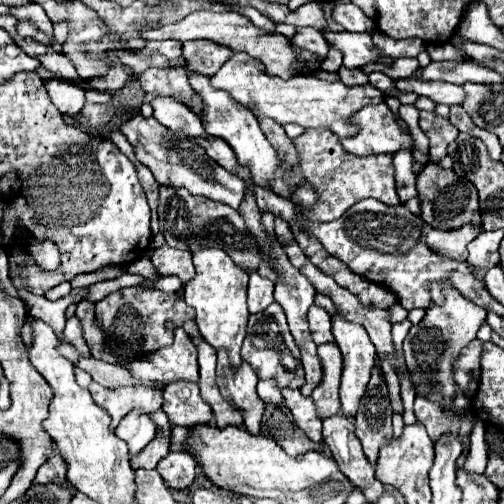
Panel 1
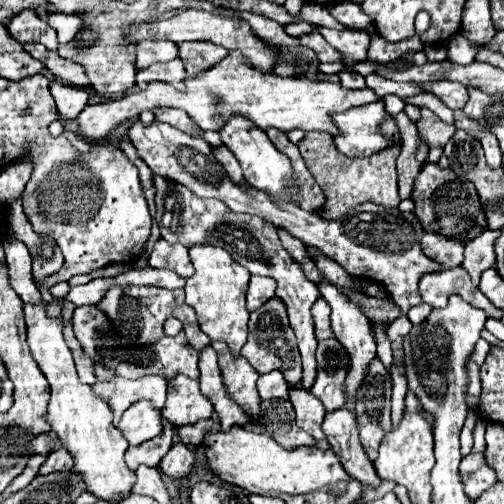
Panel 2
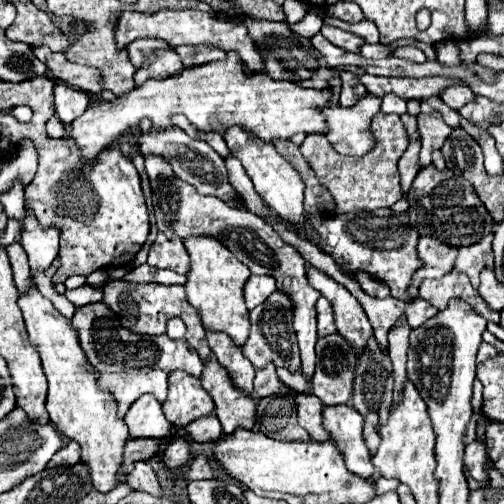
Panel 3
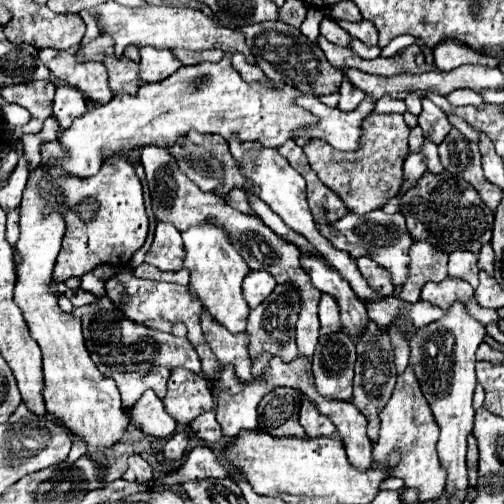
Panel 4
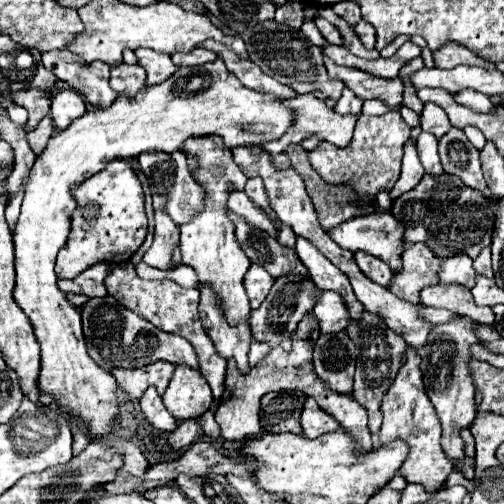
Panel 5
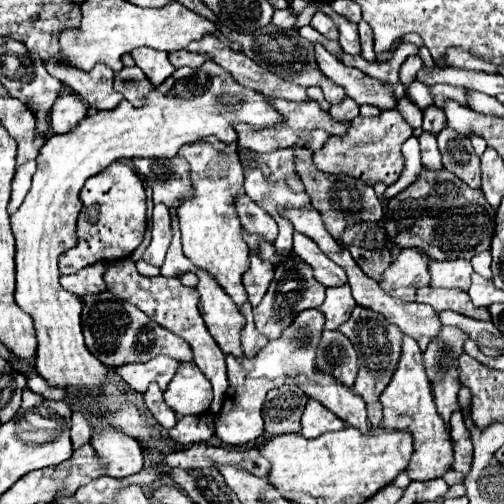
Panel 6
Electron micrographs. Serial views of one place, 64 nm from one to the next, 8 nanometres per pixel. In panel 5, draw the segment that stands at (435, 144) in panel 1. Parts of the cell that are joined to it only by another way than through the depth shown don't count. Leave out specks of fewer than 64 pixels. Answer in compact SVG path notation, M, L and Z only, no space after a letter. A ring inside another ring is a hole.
M432 102L424 104L424 110L420 114L420 126L422 126L422 132L434 134L436 138L444 136L452 128L446 112L440 106L432 104ZM411 140L404 146L404 154L402 159L402 176L396 182L394 190L390 192L390 196L396 200L398 196L402 196L404 192L408 192L412 186L418 184L418 180L424 176L424 168L422 168L419 154Z

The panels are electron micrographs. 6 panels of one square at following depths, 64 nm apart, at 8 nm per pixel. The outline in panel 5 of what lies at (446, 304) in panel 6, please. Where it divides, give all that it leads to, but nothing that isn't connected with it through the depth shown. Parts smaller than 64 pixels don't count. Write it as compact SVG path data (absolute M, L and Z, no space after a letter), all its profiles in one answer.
M434 284L426 286L420 292L420 302L432 308L448 308L462 316L472 318L478 324L494 324L492 308L476 306L472 294L466 286L460 284Z

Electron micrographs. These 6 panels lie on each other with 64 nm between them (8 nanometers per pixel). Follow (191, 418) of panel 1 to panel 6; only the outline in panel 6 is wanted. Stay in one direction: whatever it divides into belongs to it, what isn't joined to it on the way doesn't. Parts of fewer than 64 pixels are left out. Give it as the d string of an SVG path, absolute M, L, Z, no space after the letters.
M184 362L178 366L176 376L168 384L164 400L178 416L198 416L210 410L212 386L194 362Z

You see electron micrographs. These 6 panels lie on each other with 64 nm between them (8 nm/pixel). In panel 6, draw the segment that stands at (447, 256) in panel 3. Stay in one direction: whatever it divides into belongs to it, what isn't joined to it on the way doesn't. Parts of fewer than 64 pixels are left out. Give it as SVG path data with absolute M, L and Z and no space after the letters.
M402 248L384 272L380 288L406 302L416 300L416 290L430 284L428 264L432 260L418 248Z

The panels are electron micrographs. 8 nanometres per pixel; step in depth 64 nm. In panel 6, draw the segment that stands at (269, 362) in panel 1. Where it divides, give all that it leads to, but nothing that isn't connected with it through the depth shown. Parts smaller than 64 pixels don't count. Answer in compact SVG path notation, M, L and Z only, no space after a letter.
M298 258L288 260L284 264L280 264L280 268L276 268L274 272L274 280L264 296L264 300L254 308L254 324L256 330L266 336L268 340L276 340L280 338L282 330L288 328L288 324L292 324L292 320L308 308L316 308L318 304L324 302L324 286L320 282L314 280L312 276L312 268L308 268L308 264L302 264Z

